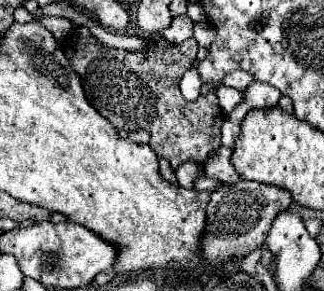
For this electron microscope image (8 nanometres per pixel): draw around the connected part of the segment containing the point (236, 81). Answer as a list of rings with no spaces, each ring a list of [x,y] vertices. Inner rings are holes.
[[[236,70],[236,72],[230,72],[230,74],[226,74],[226,78],[222,80],[222,84],[226,84],[226,86],[230,86],[230,88],[236,88],[236,90],[246,90],[248,86],[250,86],[250,82],[252,82],[254,78],[250,78],[250,74],[246,74],[246,72],[242,72],[242,70]]]

